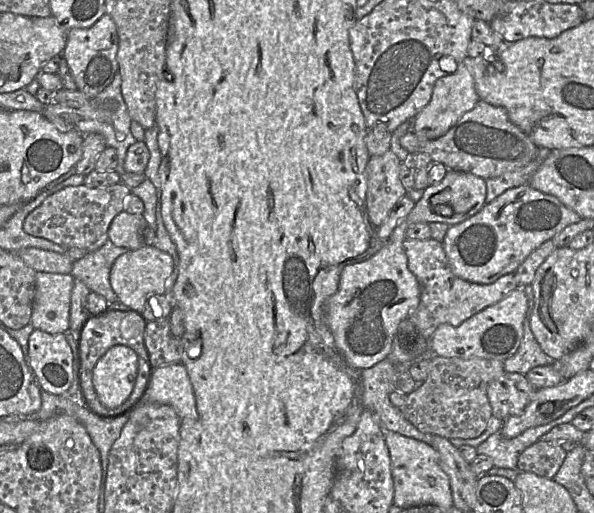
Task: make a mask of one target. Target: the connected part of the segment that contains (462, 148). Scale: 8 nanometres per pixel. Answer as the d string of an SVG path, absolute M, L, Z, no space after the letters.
M479 100L476 106L466 112L443 136L434 140L423 140L414 131L409 131L400 139L401 146L409 153L424 153L433 162L438 162L450 170L472 173L483 179L498 177L506 172L519 169L535 159L538 146L509 118L503 107Z

